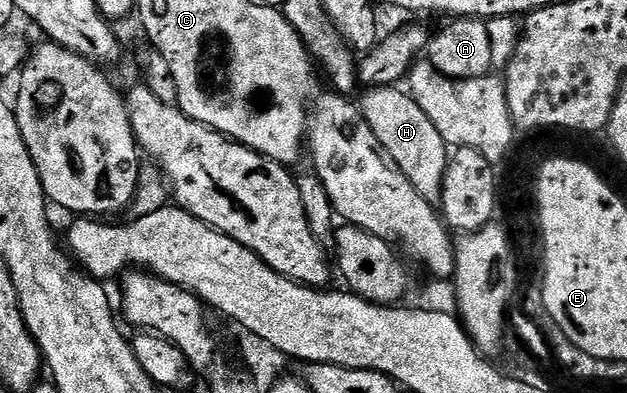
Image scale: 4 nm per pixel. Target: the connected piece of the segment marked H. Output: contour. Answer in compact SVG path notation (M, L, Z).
M396 86L386 88L369 88L358 100L358 107L363 112L374 138L384 147L384 152L394 158L394 166L410 178L410 186L426 198L426 202L439 205L442 198L442 182L448 169L450 146L438 134L438 126L426 118L426 110L407 91L399 92Z

